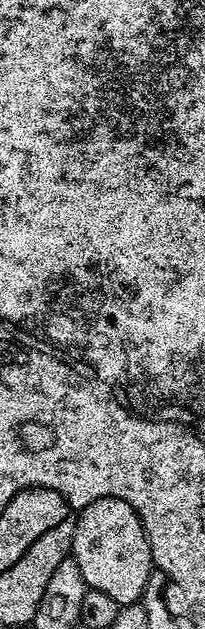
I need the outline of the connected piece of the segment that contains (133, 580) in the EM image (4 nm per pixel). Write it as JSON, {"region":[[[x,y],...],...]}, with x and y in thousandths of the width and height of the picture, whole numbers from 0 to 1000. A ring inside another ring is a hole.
{"region":[[[493,789],[420,808],[390,809],[366,820],[376,835],[356,844],[346,886],[385,900],[429,936],[502,938],[537,951],[561,951],[580,963],[663,960],[693,952],[722,919],[756,908],[737,868],[717,862],[707,838],[668,820],[668,812],[610,795]]]}

